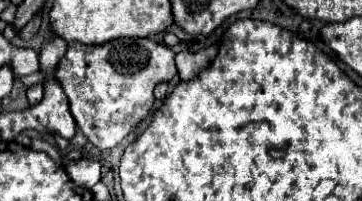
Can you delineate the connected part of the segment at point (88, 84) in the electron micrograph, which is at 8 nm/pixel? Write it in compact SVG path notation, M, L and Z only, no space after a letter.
M152 38L110 40L94 48L68 44L66 58L58 64L66 64L66 68L58 68L56 78L66 84L66 96L76 124L86 138L102 150L118 146L128 136L132 126L136 126L152 110L152 92L156 84L168 82L178 72L174 52Z

